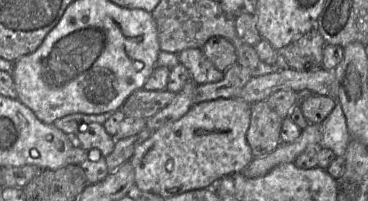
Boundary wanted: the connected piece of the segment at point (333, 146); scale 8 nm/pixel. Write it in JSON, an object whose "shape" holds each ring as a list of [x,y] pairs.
{"shape":[[[339,102],[321,123],[321,134],[320,147],[331,149],[336,157],[344,157],[351,139],[346,117]]]}

